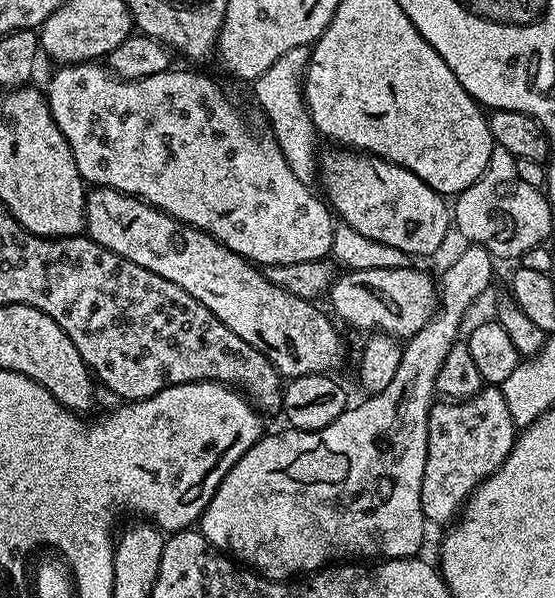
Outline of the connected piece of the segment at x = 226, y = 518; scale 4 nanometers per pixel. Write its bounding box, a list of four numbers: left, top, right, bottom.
[197,244,496,580]

